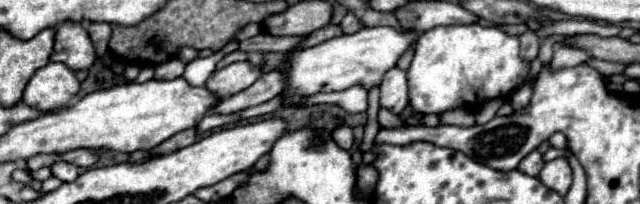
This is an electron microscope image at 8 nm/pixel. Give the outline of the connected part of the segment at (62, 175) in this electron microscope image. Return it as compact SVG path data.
M57 161L51 165L51 173L59 177L61 181L75 181L79 175L79 167L67 163L67 161Z

